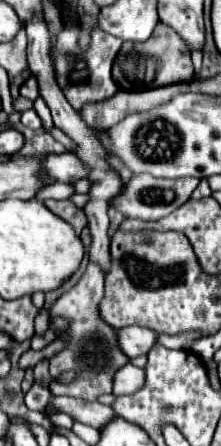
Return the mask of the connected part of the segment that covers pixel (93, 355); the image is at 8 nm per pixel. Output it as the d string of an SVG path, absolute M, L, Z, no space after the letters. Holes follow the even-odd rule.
M87 264L83 278L67 294L63 294L49 310L49 322L55 318L67 318L67 330L59 330L57 338L67 338L67 346L59 350L55 358L49 360L51 384L49 390L53 396L71 396L85 402L93 402L103 394L113 392L115 372L129 362L129 358L119 350L115 328L109 326L99 314L99 302L103 300L103 272L97 264ZM65 372L75 372L75 378L69 384L59 382L59 376Z

